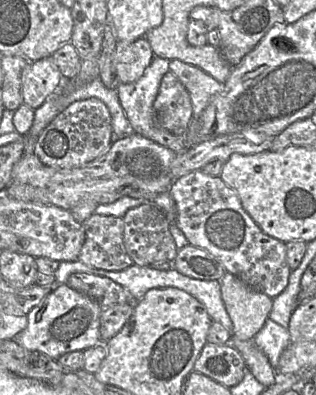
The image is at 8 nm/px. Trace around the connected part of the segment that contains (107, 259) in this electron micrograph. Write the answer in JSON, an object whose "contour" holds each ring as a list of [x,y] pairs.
{"contour":[[[94,213],[82,225],[85,241],[77,261],[107,271],[121,271],[133,264],[124,246],[121,217]]]}

